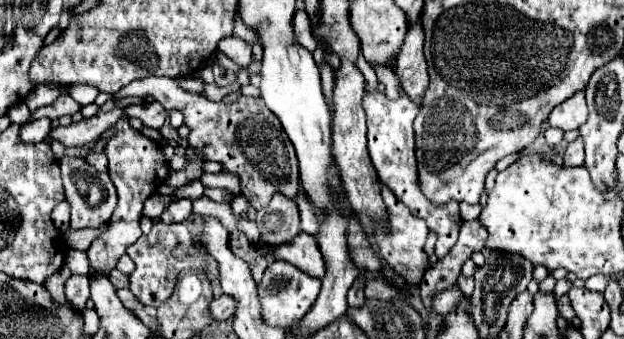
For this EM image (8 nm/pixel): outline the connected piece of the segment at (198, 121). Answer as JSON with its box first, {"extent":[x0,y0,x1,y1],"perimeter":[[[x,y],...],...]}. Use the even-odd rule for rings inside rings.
{"extent":[112,78,300,210],"perimeter":[[[142,78],[124,86],[112,100],[122,100],[126,96],[152,96],[168,112],[180,110],[184,124],[190,128],[188,144],[198,148],[208,160],[224,164],[226,172],[236,172],[242,180],[242,194],[248,196],[256,210],[264,208],[274,192],[282,192],[294,198],[300,188],[298,160],[292,142],[286,138],[278,118],[266,108],[262,98],[238,96],[236,102],[212,102],[202,94],[192,94],[182,90],[170,78]],[[250,162],[250,172],[248,172]]]}

